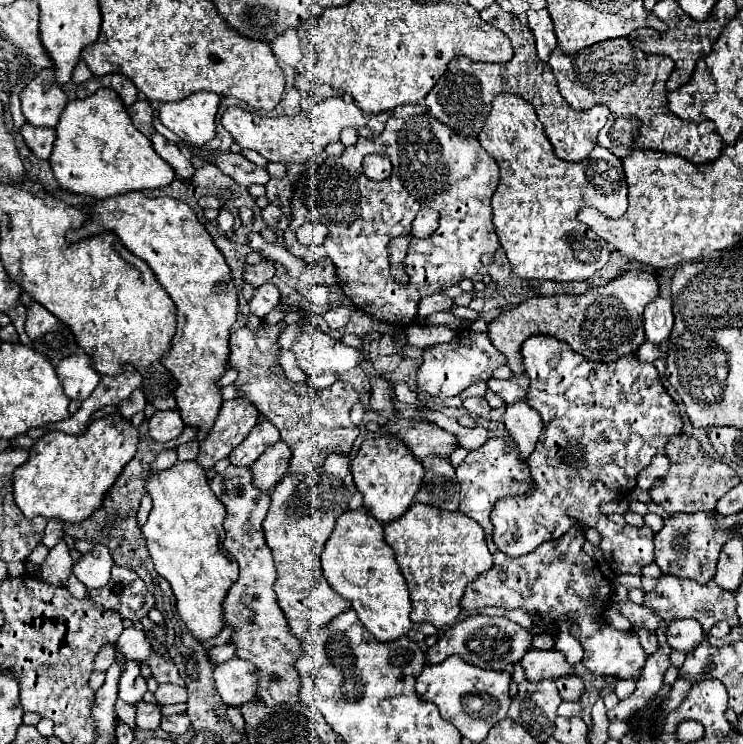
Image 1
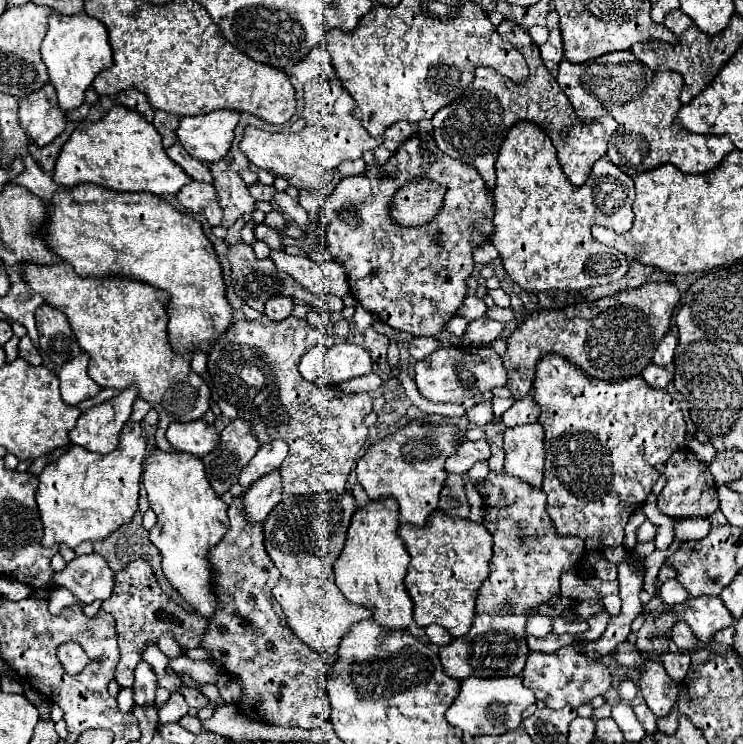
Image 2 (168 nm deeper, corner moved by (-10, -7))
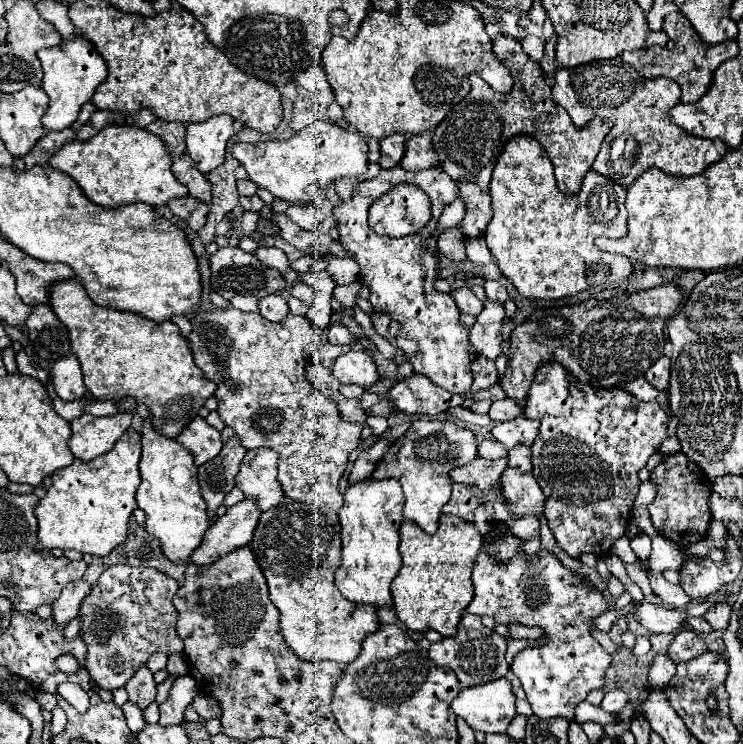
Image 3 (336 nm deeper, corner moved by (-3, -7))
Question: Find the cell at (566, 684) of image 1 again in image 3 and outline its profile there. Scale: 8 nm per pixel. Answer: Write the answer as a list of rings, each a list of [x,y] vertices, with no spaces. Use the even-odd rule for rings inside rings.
[[[581,702],[577,708],[575,708],[575,720],[577,722],[597,722],[597,724],[609,724],[609,722],[615,722],[615,716],[613,714],[607,714],[605,710],[601,710],[599,706],[591,706],[589,702]]]

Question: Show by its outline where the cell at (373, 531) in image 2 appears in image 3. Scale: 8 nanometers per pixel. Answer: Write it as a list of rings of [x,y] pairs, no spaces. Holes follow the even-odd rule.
[[[363,480],[345,492],[345,504],[339,510],[341,522],[341,566],[335,570],[335,586],[337,590],[355,604],[371,604],[371,606],[391,606],[391,582],[399,574],[403,566],[403,558],[399,554],[399,526],[403,522],[403,490],[397,480]]]

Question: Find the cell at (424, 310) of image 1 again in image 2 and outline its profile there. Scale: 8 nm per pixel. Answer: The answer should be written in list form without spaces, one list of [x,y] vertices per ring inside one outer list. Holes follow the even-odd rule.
[[[466,296],[462,308],[458,310],[458,316],[466,316],[468,320],[476,320],[476,318],[482,318],[486,314],[488,306],[484,304],[482,298],[478,296]]]

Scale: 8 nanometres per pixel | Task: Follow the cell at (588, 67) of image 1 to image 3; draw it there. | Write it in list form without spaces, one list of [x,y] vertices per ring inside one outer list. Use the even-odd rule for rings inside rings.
[[[619,58],[583,64],[583,68],[559,68],[553,86],[553,100],[567,110],[573,124],[585,126],[595,116],[613,120],[613,128],[593,162],[593,170],[609,176],[623,188],[651,166],[675,176],[701,174],[727,152],[727,146],[721,140],[697,138],[673,124],[669,112],[679,104],[679,96],[681,90],[677,82],[669,78],[643,78],[631,64],[625,64]]]

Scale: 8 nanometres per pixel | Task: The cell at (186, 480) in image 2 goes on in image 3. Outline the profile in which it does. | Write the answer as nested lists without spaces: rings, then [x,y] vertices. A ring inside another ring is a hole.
[[[149,418],[145,420],[141,430],[141,446],[141,484],[137,488],[135,500],[137,506],[147,514],[145,530],[155,540],[159,540],[165,558],[169,558],[171,562],[187,564],[191,560],[191,554],[201,546],[207,528],[211,526],[207,504],[197,484],[197,466],[193,462],[193,456],[175,440],[159,436],[153,430]]]

